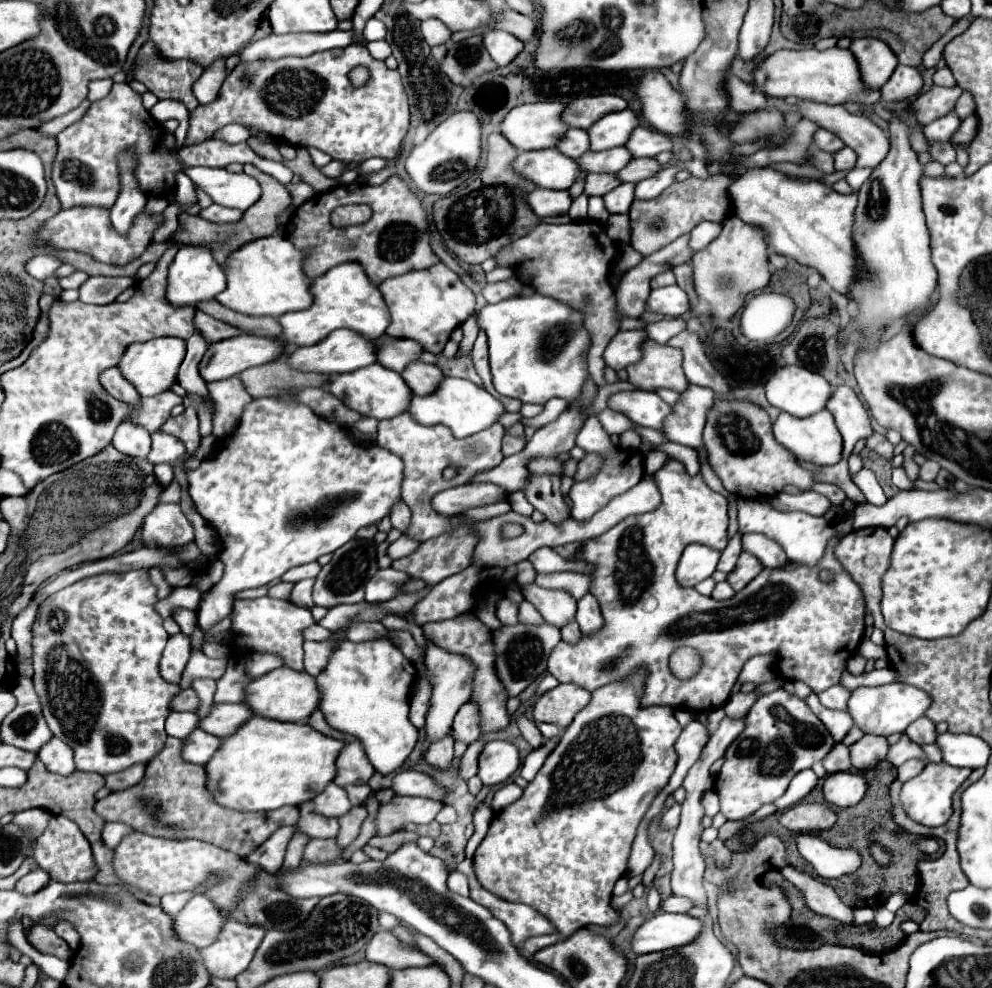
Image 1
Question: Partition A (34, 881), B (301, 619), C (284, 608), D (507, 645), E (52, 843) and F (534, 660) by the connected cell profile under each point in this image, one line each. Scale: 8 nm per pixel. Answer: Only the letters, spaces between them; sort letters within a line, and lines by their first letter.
A
B C
D F
E

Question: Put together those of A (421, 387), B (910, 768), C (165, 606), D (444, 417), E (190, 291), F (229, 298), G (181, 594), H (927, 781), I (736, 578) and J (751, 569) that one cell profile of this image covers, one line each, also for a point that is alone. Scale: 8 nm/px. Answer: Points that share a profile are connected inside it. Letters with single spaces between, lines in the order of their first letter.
A
B
C G
D
E
F
H
I J

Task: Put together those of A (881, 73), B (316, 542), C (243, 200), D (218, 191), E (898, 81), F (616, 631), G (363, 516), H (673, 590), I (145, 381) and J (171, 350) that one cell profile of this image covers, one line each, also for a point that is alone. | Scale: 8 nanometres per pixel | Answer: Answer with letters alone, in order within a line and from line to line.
A
B G
C D
E
F H
I J

